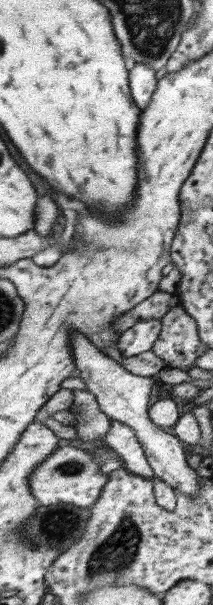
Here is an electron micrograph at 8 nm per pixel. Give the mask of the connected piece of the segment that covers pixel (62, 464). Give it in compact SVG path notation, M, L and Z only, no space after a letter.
M61 446L45 462L42 462L29 476L30 487L33 496L40 503L40 506L78 505L78 507L92 508L98 502L101 491L109 482L109 474L102 474L100 471L101 462L96 463L92 455L88 455L82 449L76 447Z

